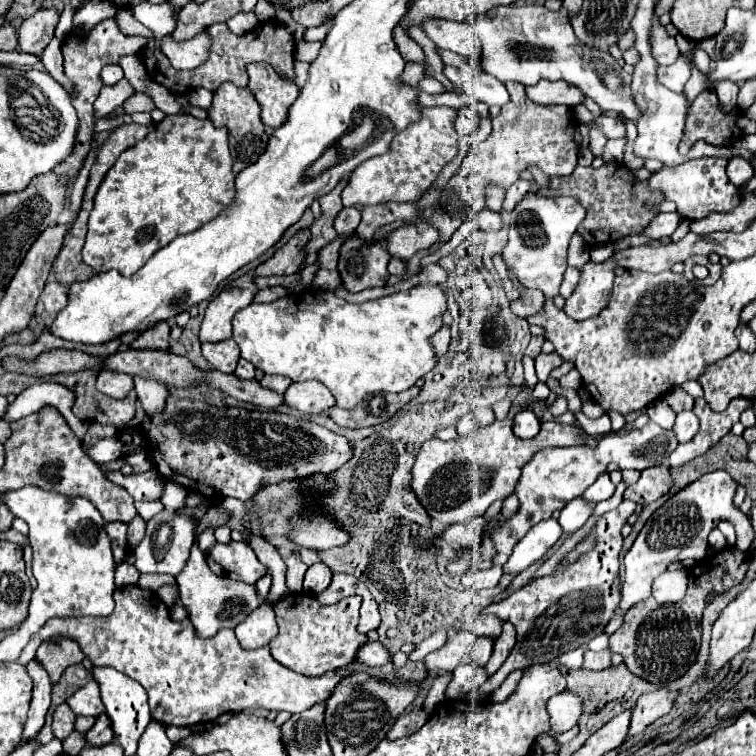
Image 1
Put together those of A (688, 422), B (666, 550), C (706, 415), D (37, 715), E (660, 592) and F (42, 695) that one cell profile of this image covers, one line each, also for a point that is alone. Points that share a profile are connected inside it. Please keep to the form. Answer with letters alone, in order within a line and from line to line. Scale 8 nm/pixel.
A
B
C
D F
E

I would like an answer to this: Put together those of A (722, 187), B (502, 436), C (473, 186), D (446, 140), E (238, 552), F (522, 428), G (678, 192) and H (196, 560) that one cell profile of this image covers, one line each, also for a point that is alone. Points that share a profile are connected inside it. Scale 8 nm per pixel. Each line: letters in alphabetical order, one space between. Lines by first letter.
A G
B
C
D
E
F
H

